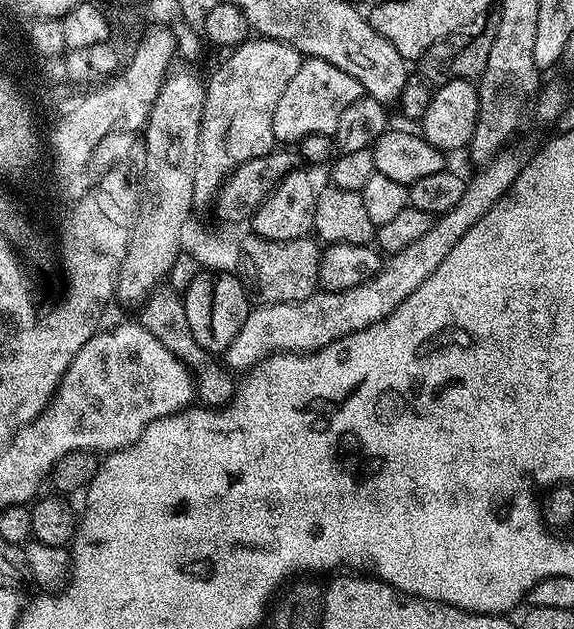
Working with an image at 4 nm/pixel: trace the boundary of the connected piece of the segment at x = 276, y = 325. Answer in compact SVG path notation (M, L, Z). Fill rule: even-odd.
M499 153L485 164L474 176L469 176L464 197L460 197L460 205L448 213L435 218L432 229L420 237L420 241L412 241L408 249L400 249L400 253L389 256L383 262L382 268L372 278L356 285L352 289L343 291L315 291L312 297L295 303L277 303L267 307L255 306L244 321L240 333L236 333L236 341L224 352L227 364L235 363L241 369L249 369L261 363L267 355L275 353L309 353L319 351L338 339L348 337L376 321L386 319L401 303L452 253L452 245L492 209L492 205L499 203L516 177L522 171L523 160L514 155ZM230 362L230 363L229 363Z

